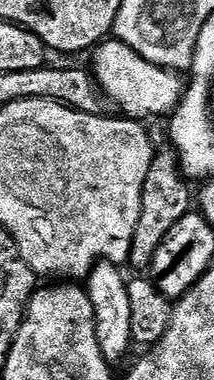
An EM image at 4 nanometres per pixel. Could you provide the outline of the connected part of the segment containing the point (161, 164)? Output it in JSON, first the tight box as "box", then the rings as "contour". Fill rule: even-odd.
{"box":[130,145,193,268],"contour":[[[170,145],[160,146],[149,165],[149,177],[145,177],[141,221],[131,246],[130,266],[150,268],[153,257],[157,257],[157,249],[161,249],[161,241],[169,237],[169,229],[173,229],[181,217],[192,214],[193,191],[191,195],[190,185],[188,176],[179,165],[179,152]]]}

